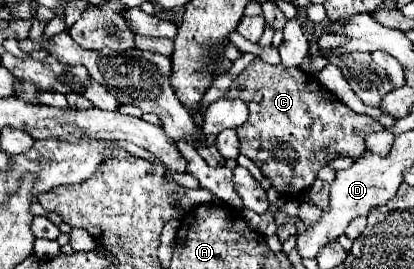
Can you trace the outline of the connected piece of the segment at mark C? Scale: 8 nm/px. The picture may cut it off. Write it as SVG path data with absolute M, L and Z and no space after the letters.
M259 57L243 71L239 73L229 91L225 93L227 99L241 99L249 107L249 119L237 127L237 135L241 141L239 153L247 155L255 165L261 169L261 173L271 181L271 185L283 195L283 197L299 197L307 187L313 185L317 179L317 173L321 167L329 165L337 157L353 157L365 153L365 135L383 131L383 127L367 117L351 111L347 105L343 105L331 91L327 91L315 75L305 73L297 67L283 67L283 65L269 65L261 61Z

